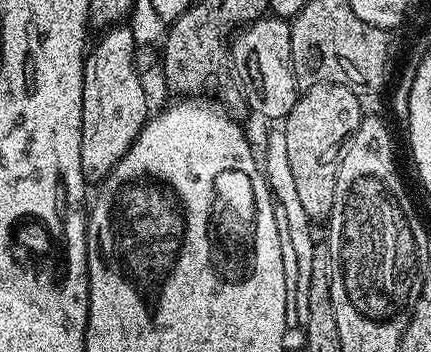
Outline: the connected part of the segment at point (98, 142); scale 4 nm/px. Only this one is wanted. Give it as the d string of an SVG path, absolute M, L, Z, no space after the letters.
M112 26L99 33L100 37L87 49L84 58L84 77L82 78L82 174L85 181L99 182L108 175L113 166L130 150L136 136L144 128L150 109L148 96L144 93L144 84L137 67L138 45L128 26Z

